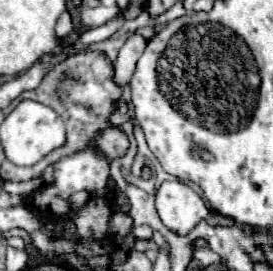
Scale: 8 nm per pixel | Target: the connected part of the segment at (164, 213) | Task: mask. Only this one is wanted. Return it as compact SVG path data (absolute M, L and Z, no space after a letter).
M165 181L157 189L157 213L163 225L177 235L187 235L209 215L203 199L181 181Z

